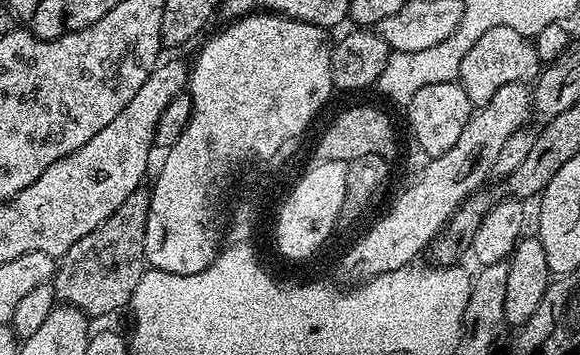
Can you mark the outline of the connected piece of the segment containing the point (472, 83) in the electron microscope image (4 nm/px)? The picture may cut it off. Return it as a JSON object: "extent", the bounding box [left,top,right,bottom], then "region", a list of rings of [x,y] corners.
{"extent":[457,27,541,107],"region":[[[489,27],[472,49],[461,59],[461,71],[457,78],[459,85],[469,95],[472,106],[478,107],[489,103],[497,91],[506,85],[522,85],[534,82],[541,72],[541,62],[535,46],[513,27]]]}

